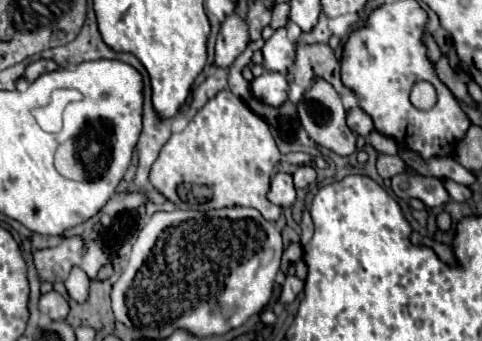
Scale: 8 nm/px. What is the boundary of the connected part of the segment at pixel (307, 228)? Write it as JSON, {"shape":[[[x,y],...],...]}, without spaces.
{"shape":[[[306,208],[303,210],[300,226],[302,230],[300,240],[302,246],[305,246],[312,238],[314,232],[314,224],[311,215]]]}

